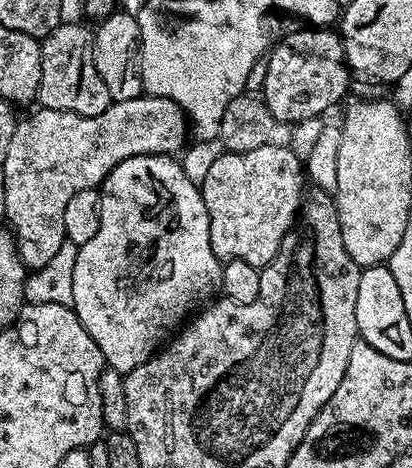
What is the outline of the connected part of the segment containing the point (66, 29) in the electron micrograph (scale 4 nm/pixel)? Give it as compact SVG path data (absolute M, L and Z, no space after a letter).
M85 22L60 23L57 29L41 40L42 56L40 57L40 85L36 100L39 108L47 111L67 111L84 117L96 117L104 113L112 102L104 81L100 81L100 73L96 73L94 60L94 31L86 28Z

